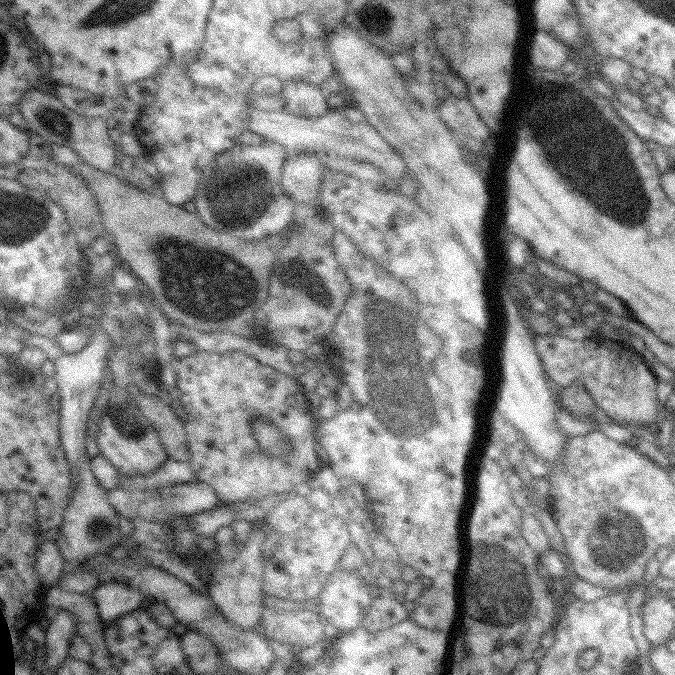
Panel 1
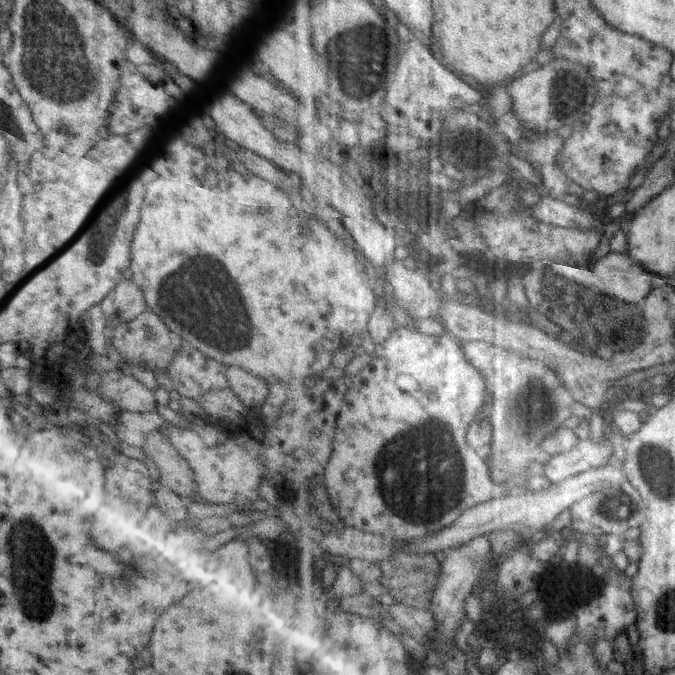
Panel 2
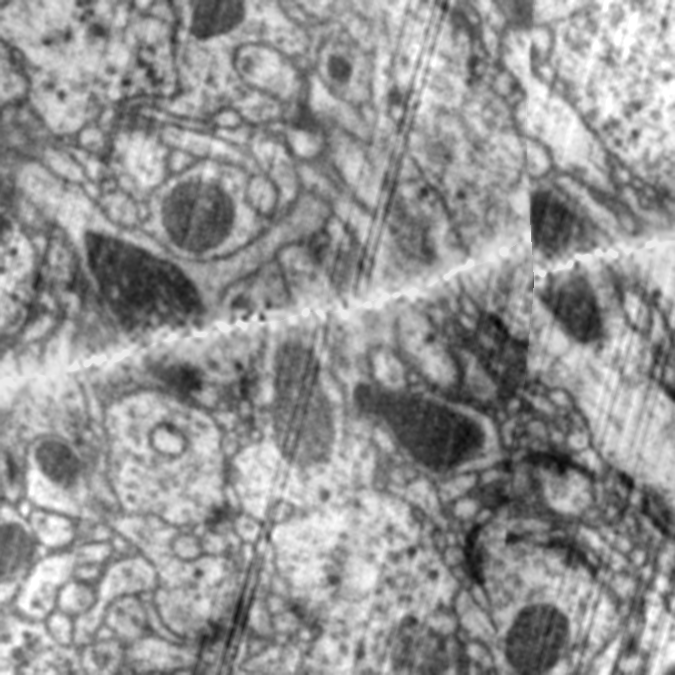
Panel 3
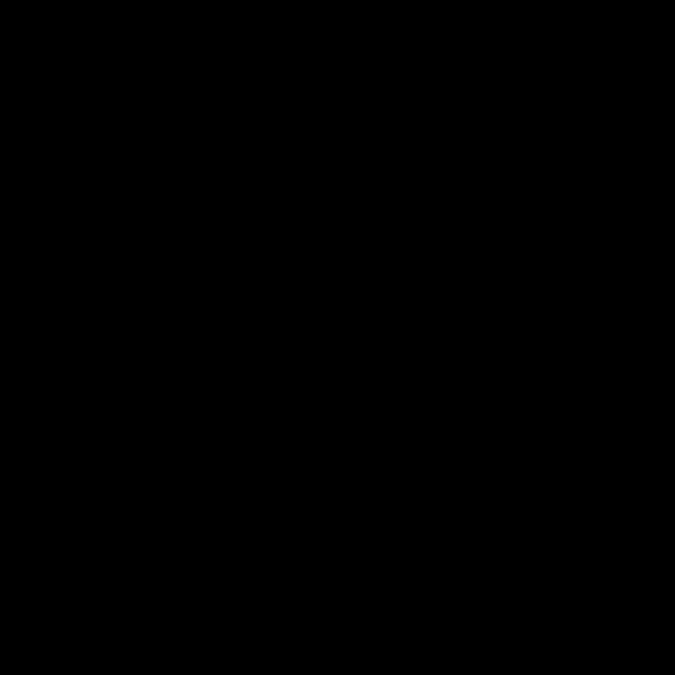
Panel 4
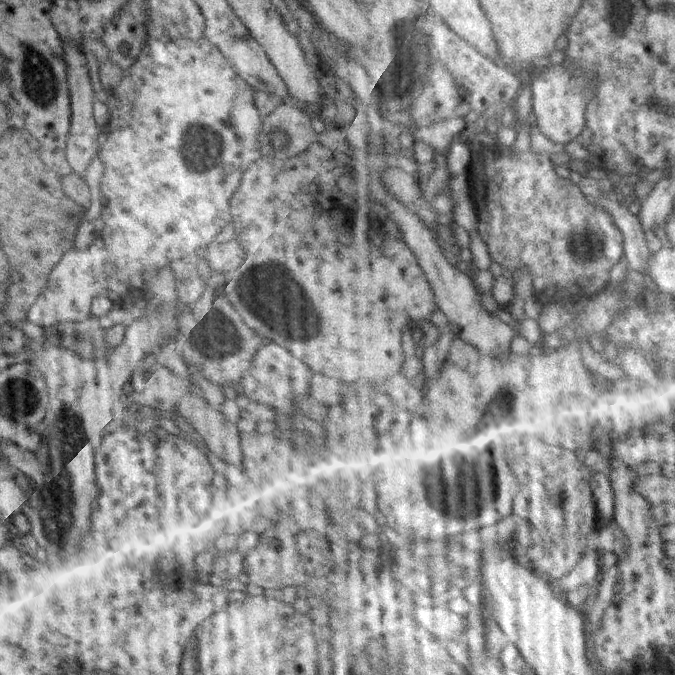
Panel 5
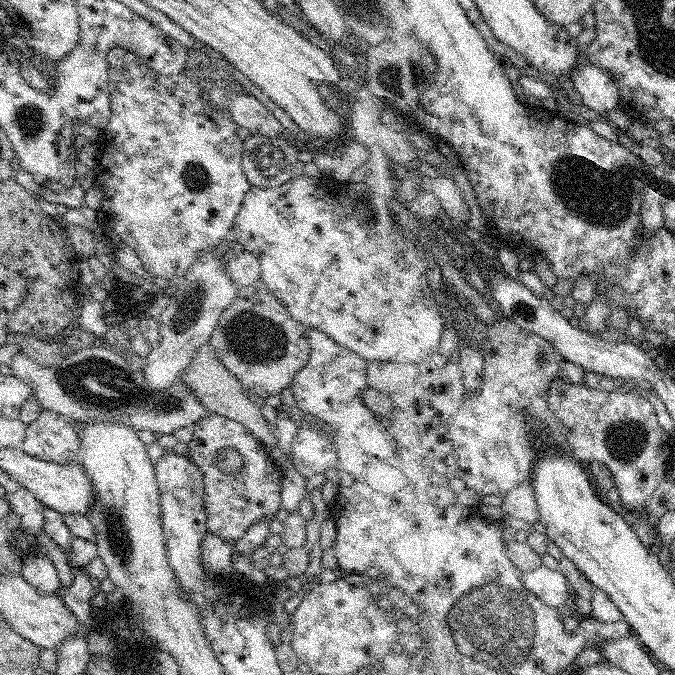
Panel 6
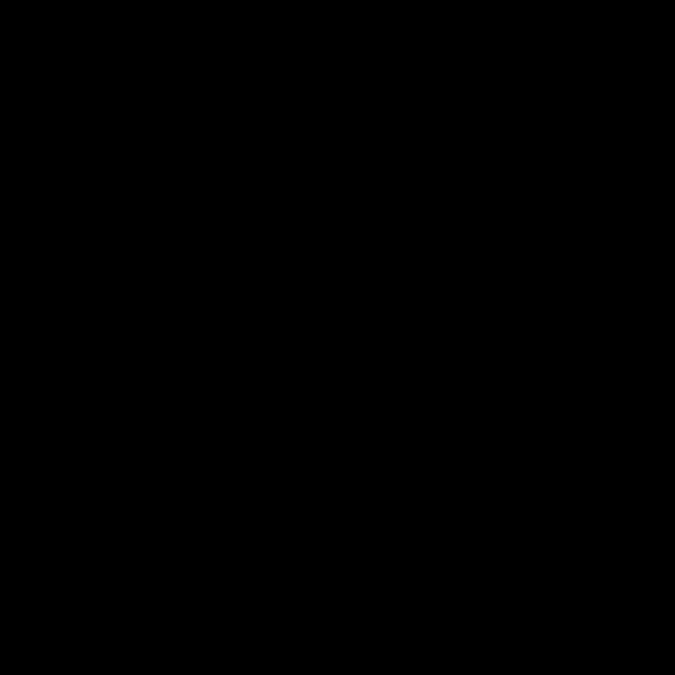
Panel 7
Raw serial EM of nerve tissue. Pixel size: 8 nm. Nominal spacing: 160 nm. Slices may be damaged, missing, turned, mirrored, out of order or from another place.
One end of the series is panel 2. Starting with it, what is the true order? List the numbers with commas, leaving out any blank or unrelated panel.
2, 5, 6, 1, 3

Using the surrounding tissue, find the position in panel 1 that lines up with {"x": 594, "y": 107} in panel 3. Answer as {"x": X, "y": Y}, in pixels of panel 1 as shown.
{"x": 596, "y": 5}

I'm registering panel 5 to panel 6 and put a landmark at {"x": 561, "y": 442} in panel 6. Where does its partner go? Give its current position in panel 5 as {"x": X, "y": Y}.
{"x": 489, "y": 489}

